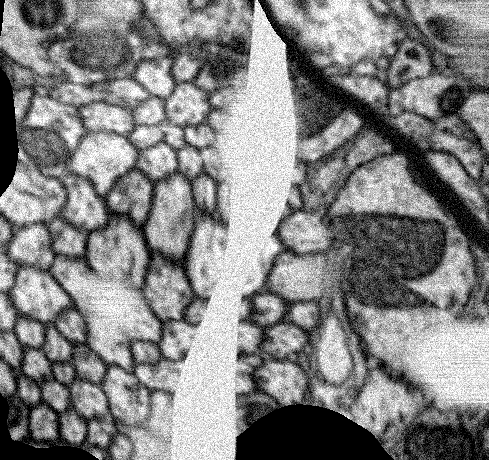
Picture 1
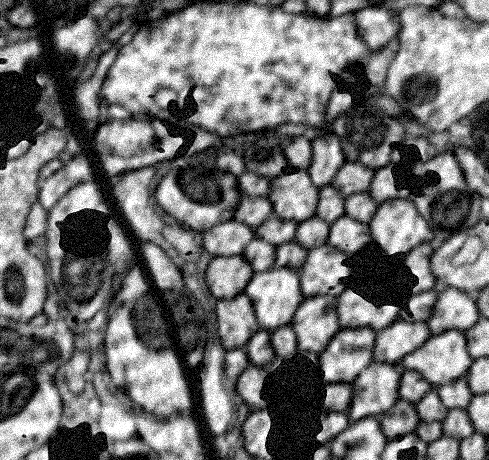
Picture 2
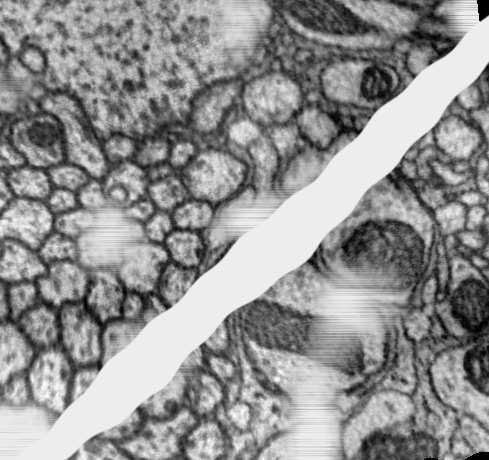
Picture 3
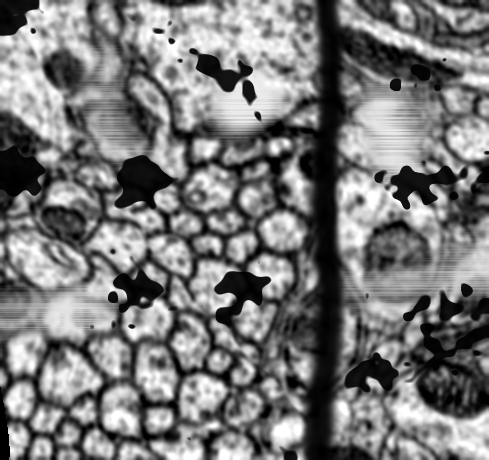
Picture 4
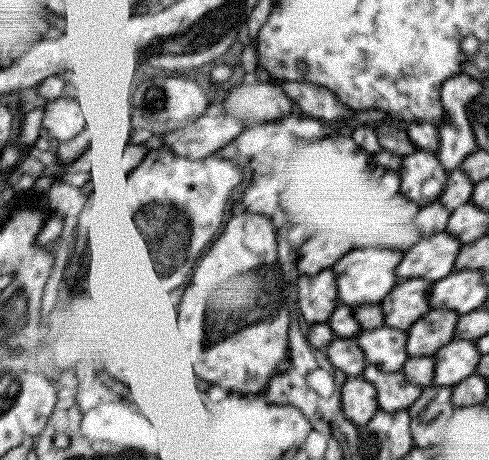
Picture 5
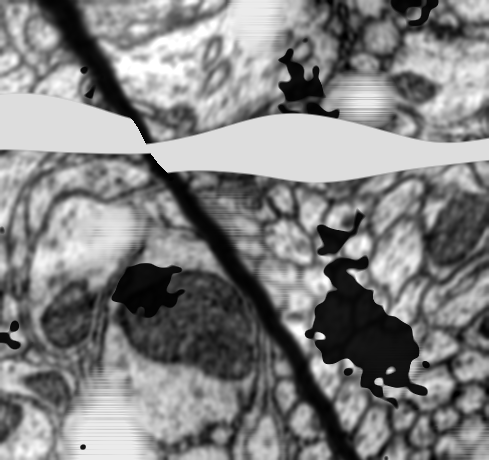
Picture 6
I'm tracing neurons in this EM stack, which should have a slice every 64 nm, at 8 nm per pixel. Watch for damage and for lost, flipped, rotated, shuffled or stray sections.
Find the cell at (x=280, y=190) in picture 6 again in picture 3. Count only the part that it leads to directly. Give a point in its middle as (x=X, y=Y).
(x=118, y=148)

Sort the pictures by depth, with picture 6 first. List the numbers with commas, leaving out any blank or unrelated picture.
6, 1, 2, 4, 5, 3

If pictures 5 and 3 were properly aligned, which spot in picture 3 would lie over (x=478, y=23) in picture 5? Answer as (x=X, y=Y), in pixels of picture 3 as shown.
(x=20, y=37)

